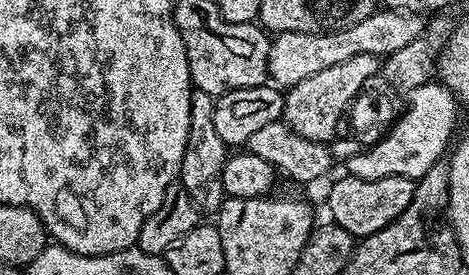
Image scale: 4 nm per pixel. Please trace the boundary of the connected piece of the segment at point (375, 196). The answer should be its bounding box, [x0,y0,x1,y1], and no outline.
[326,175,415,239]

